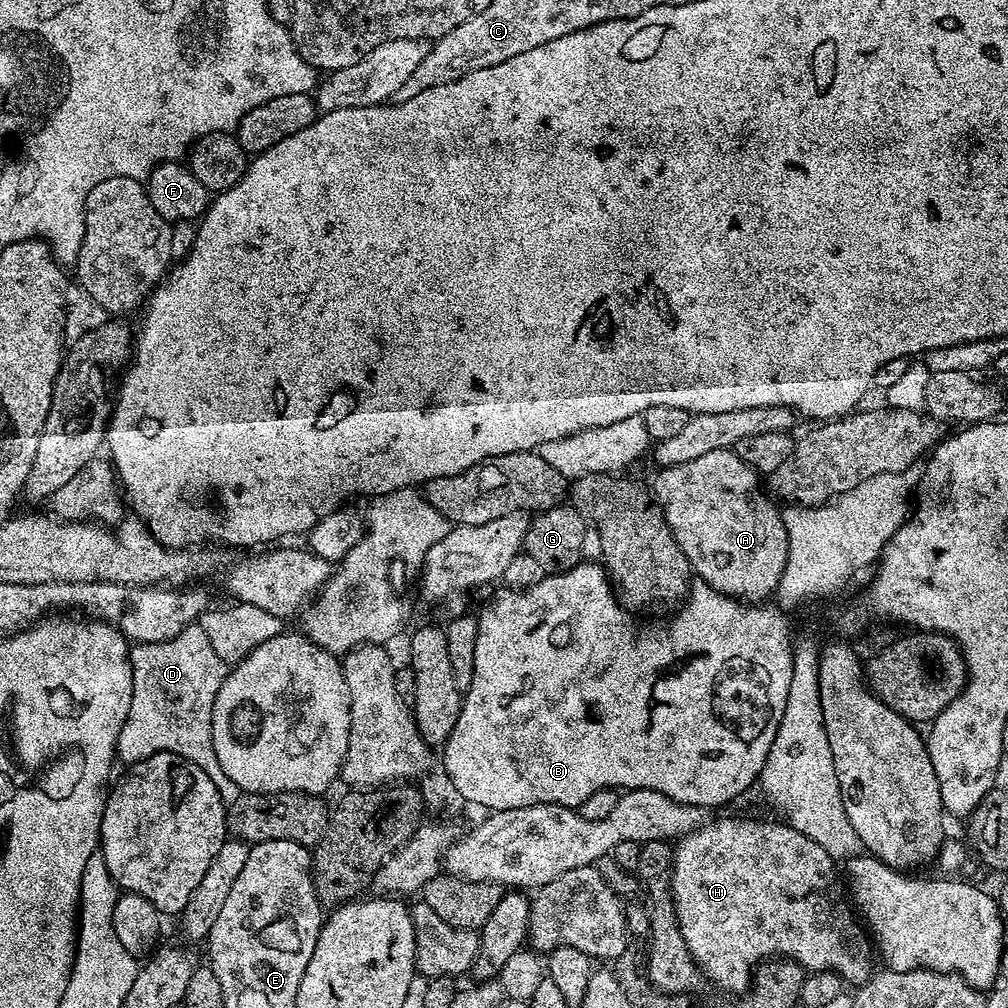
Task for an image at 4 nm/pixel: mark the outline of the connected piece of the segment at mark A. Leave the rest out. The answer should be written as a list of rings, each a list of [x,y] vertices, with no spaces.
[[[723,448],[710,450],[710,454],[694,458],[694,462],[660,468],[657,473],[654,495],[660,509],[664,511],[664,520],[670,526],[682,554],[686,554],[693,573],[714,590],[734,596],[741,602],[767,601],[775,593],[782,578],[788,543],[780,517],[781,509],[775,508],[768,501],[769,493],[762,487],[762,480],[757,472],[746,466],[746,462],[742,462],[735,450]]]

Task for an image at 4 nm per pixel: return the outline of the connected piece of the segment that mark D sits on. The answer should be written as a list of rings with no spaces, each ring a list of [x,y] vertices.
[[[197,623],[189,624],[172,639],[166,642],[135,643],[130,649],[131,677],[134,681],[131,690],[130,711],[118,734],[116,743],[117,759],[126,766],[160,752],[172,752],[205,770],[219,788],[220,797],[225,803],[232,803],[240,791],[236,783],[226,778],[218,766],[213,742],[213,704],[228,673],[228,666],[215,652],[205,632]]]

